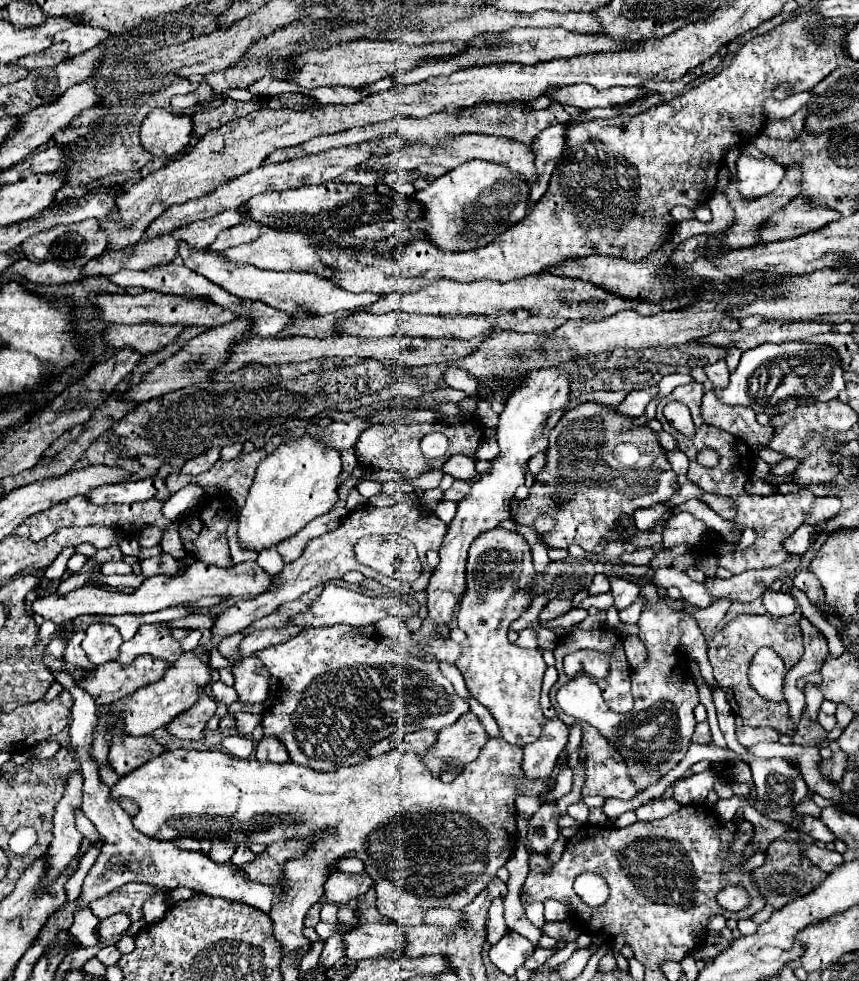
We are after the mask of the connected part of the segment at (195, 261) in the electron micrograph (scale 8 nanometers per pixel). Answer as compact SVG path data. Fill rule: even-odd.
M181 243L181 259L191 271L211 279L213 283L217 283L225 291L229 291L237 297L243 297L243 299L263 301L271 307L277 307L277 309L289 313L289 315L299 315L299 313L327 315L327 313L337 313L337 311L355 311L357 307L371 305L381 297L375 293L341 291L341 287L337 287L333 281L323 279L313 273L263 271L263 269L257 269L257 267L245 265L245 263L241 267L237 267L235 263L225 263L225 259L217 259L217 253L209 251L209 249L207 251L189 251L189 247L185 247L185 243Z

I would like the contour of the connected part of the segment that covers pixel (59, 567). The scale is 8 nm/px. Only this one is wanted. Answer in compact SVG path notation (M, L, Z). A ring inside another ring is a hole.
M75 547L65 548L57 559L45 570L42 578L52 580L61 579L62 575L67 570L67 561L75 552Z

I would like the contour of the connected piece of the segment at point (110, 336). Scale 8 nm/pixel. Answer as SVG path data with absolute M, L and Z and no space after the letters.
M161 323L111 325L105 331L105 339L115 349L131 345L139 353L153 353L173 343L185 329L187 327L161 327Z

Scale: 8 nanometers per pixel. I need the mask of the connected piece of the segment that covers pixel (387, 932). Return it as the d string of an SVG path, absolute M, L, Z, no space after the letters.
M389 923L359 925L357 929L345 933L345 957L353 961L401 951L403 947L405 947L405 933L401 925Z

